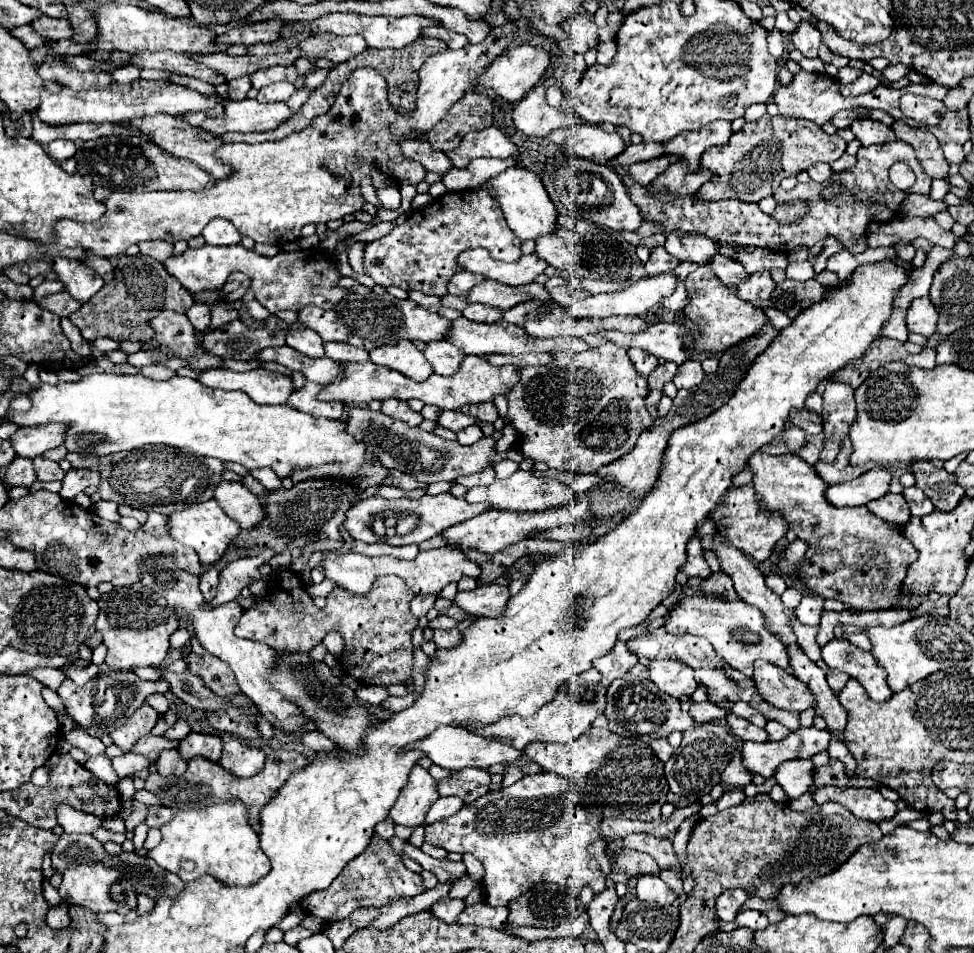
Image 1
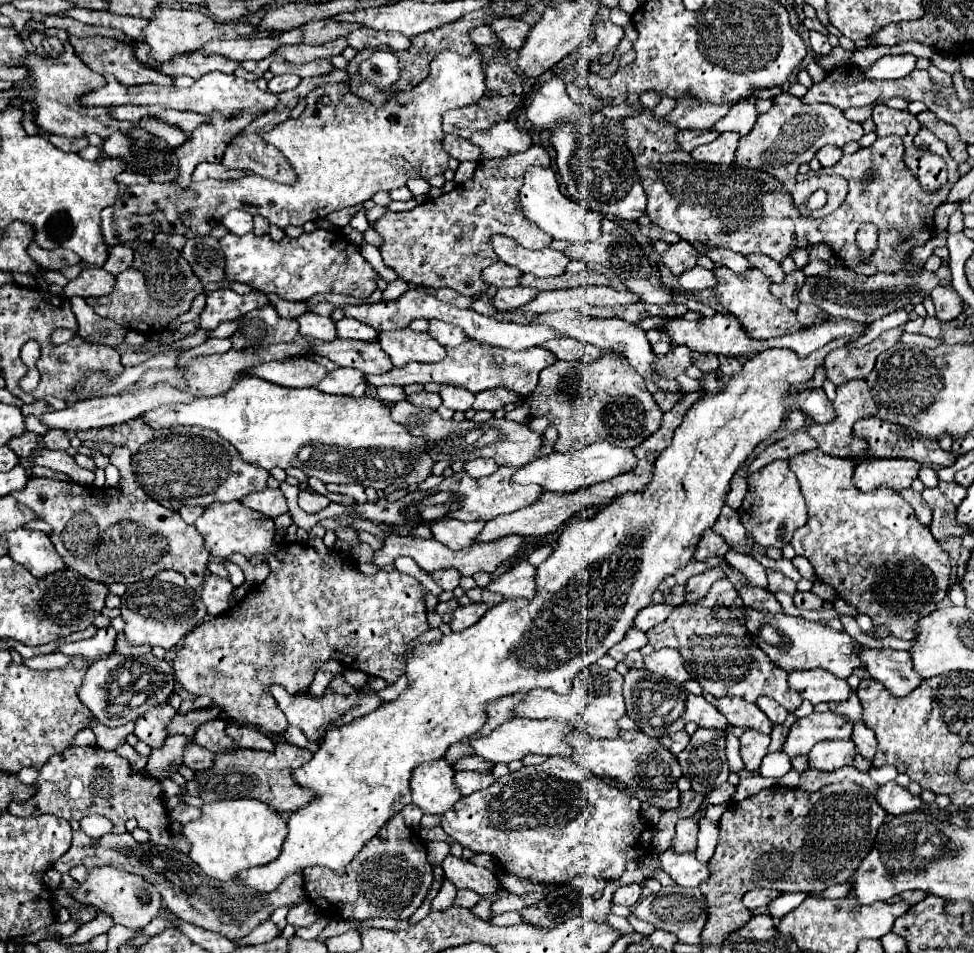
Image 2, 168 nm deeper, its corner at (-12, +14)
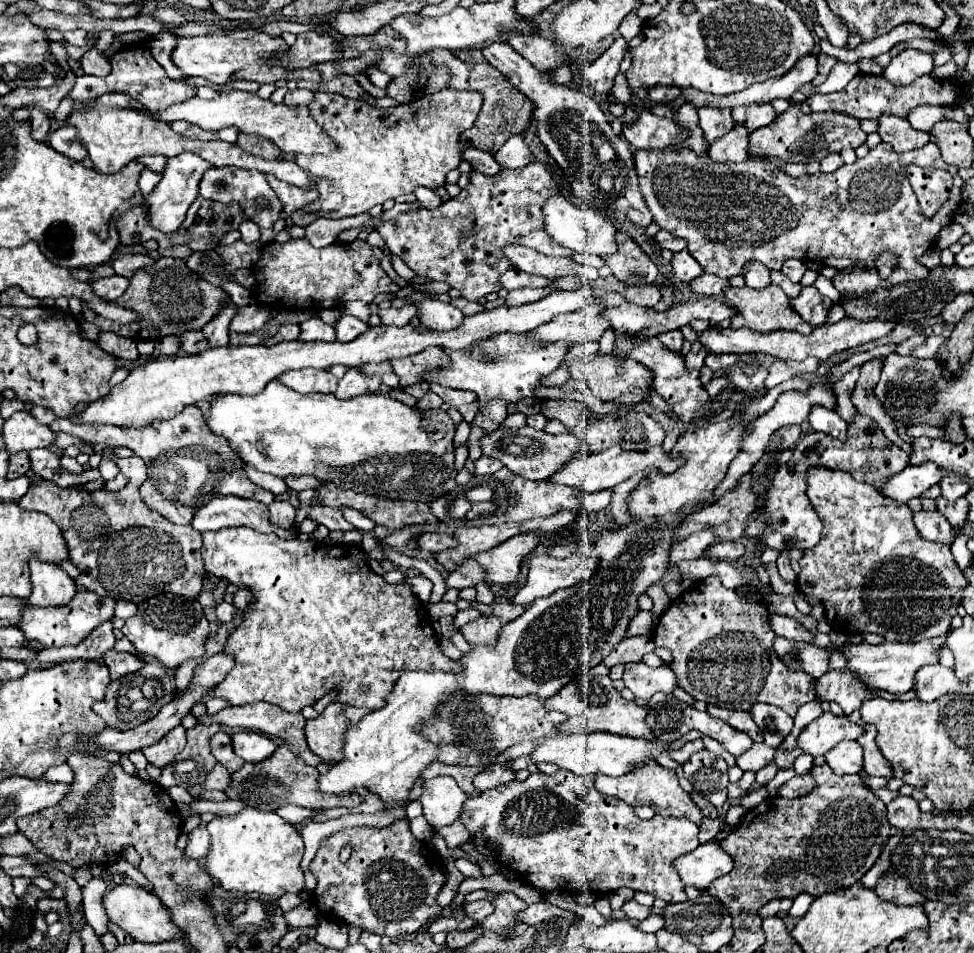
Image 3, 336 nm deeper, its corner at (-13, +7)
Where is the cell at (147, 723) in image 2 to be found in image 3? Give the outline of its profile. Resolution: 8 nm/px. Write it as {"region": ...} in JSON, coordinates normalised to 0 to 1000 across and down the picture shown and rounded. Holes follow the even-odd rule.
{"region":[[[183,761],[181,765],[170,769],[162,780],[158,780],[154,784],[148,784],[146,790],[150,792],[152,801],[166,807],[175,799],[179,799],[179,794],[189,786],[189,782],[191,782],[191,765],[187,761]]]}

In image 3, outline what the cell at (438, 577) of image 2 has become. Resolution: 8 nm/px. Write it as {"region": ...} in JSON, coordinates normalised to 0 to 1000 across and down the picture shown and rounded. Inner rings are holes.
{"region":[[[480,587],[480,589],[476,589],[466,601],[460,603],[458,614],[472,620],[472,618],[476,618],[476,616],[489,616],[491,612],[497,610],[497,605],[499,605],[499,603],[497,603],[495,593],[491,593],[491,589],[487,589],[487,587]]]}

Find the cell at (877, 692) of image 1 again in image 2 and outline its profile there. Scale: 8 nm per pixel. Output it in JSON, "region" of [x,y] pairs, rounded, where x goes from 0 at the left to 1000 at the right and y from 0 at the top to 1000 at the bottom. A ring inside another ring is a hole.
{"region":[[[884,680],[884,695],[892,709],[905,716],[917,730],[931,730],[948,714],[937,703],[933,684],[929,682]]]}

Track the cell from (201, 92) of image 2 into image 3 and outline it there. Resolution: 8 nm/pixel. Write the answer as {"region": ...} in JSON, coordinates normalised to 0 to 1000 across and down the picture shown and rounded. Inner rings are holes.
{"region":[[[238,95],[238,98],[228,98],[218,106],[209,106],[205,102],[197,102],[189,108],[181,108],[172,112],[164,125],[170,129],[177,127],[193,127],[197,131],[203,131],[211,137],[226,137],[230,133],[244,133],[248,140],[273,144],[279,148],[285,156],[292,161],[339,161],[347,152],[343,152],[343,146],[335,142],[335,137],[320,125],[316,125],[318,116],[316,112],[294,112],[292,108],[281,110],[279,106],[267,104],[263,98],[253,98],[253,95]]]}

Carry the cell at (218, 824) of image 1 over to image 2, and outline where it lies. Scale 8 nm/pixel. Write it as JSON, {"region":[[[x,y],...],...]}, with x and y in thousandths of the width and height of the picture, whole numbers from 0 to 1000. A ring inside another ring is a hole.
{"region":[[[243,837],[208,844],[204,858],[186,865],[186,875],[196,888],[194,900],[206,911],[206,915],[233,925],[247,913],[280,905],[289,896],[295,867],[293,860],[274,844],[258,837]]]}

